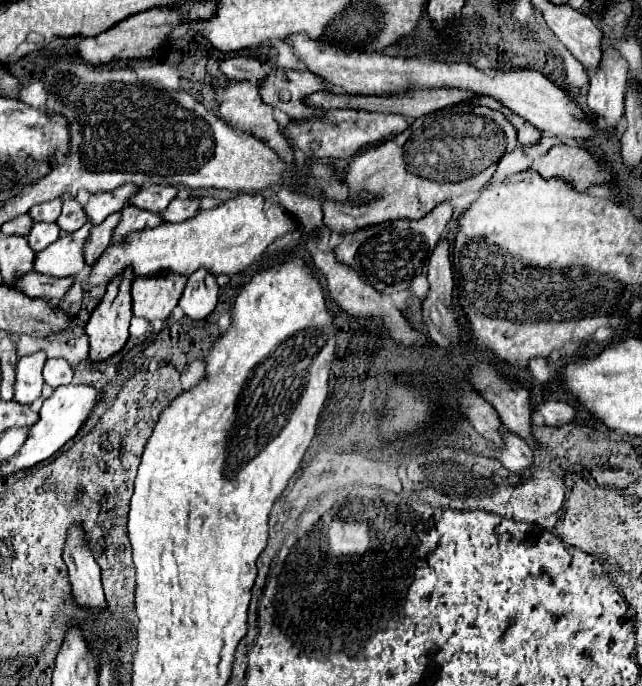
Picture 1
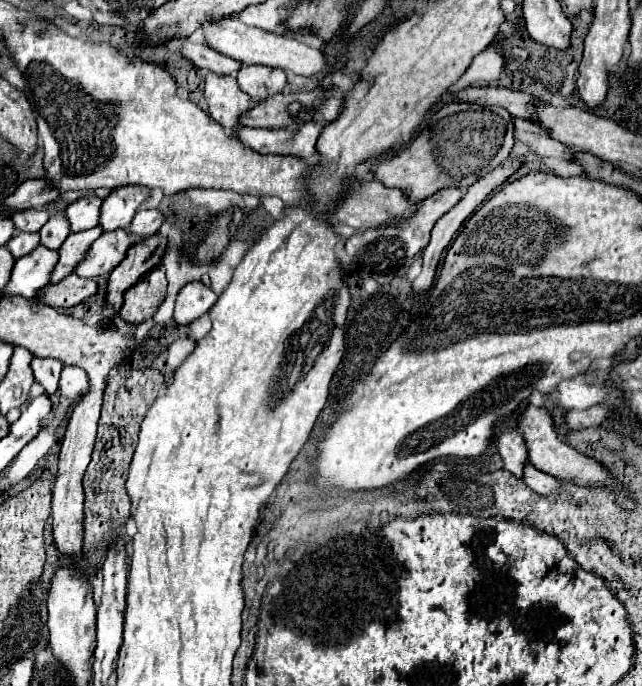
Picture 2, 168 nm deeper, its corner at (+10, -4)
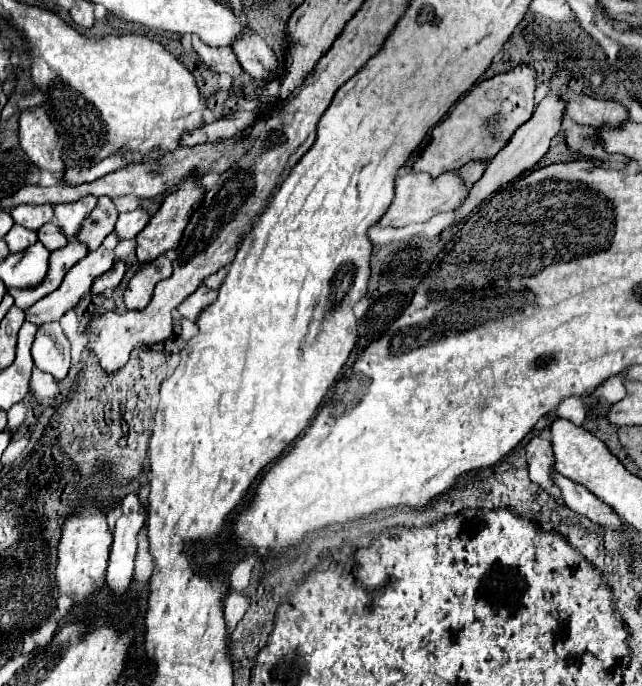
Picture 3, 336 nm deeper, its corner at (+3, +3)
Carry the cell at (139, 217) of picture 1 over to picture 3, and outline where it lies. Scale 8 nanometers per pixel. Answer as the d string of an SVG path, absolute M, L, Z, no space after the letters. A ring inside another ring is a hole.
M110 233L104 243L96 249L96 251L90 251L80 263L76 263L64 277L62 285L52 291L50 295L46 295L44 299L40 299L38 303L34 303L30 309L26 309L26 321L34 323L34 325L42 325L42 323L50 323L50 321L58 321L68 309L74 309L78 305L78 301L90 291L94 279L98 279L100 275L104 275L112 265L114 265L114 247L118 245L116 241L116 233Z

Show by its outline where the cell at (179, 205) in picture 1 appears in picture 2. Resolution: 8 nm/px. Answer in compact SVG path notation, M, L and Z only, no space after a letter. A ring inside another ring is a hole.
M151 208L151 210L139 210L139 212L135 214L135 218L133 218L129 230L131 230L133 234L153 236L153 234L161 228L163 222L165 222L163 212L155 210L155 208Z

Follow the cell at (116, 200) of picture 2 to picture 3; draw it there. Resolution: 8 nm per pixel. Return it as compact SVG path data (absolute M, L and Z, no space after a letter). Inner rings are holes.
M100 197L94 211L82 221L82 227L74 235L74 239L84 243L88 247L88 251L98 249L100 243L104 241L104 237L114 231L116 217L118 217L118 211L116 211L112 199Z

